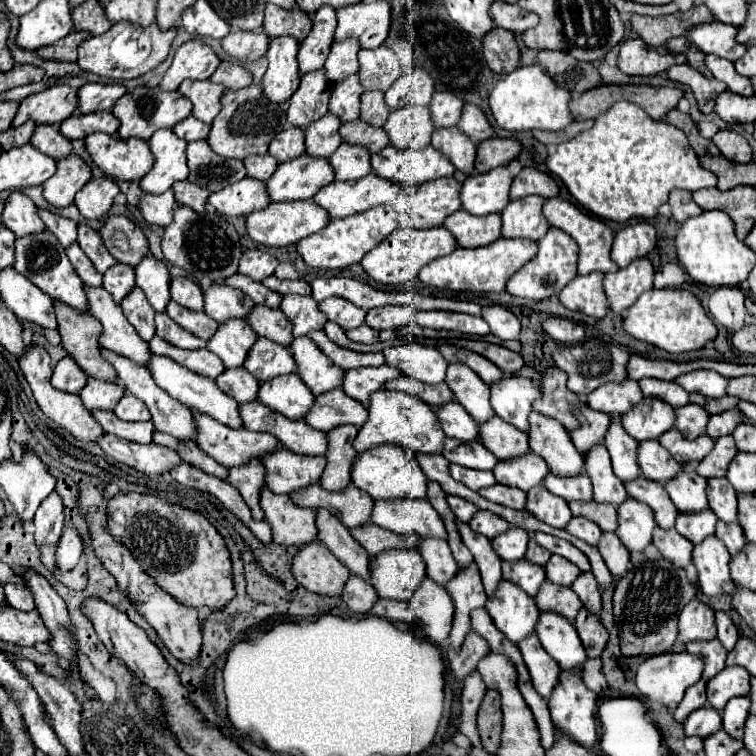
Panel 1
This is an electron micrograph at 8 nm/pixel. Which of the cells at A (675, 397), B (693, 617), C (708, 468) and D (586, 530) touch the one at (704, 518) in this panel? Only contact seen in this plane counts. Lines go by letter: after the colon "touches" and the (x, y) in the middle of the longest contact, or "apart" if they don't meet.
A: apart
B: apart
C: apart
D: apart

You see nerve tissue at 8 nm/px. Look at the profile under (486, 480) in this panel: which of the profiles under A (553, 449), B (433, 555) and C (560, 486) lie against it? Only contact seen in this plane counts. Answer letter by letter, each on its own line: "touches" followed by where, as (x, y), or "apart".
A: apart
B: apart
C: apart

